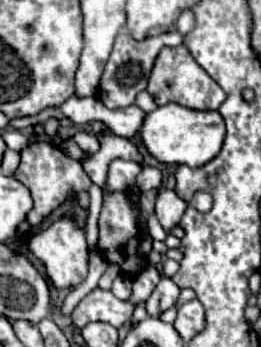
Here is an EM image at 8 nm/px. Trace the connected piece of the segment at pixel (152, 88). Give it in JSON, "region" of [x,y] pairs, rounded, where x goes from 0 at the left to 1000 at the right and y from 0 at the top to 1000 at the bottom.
{"region":[[[701,130],[617,141],[594,193],[579,205],[563,262],[594,280],[602,303],[632,303],[663,291],[747,320],[824,320],[862,291],[854,256],[785,210],[778,193],[762,193],[762,182],[732,164],[732,153]]]}

